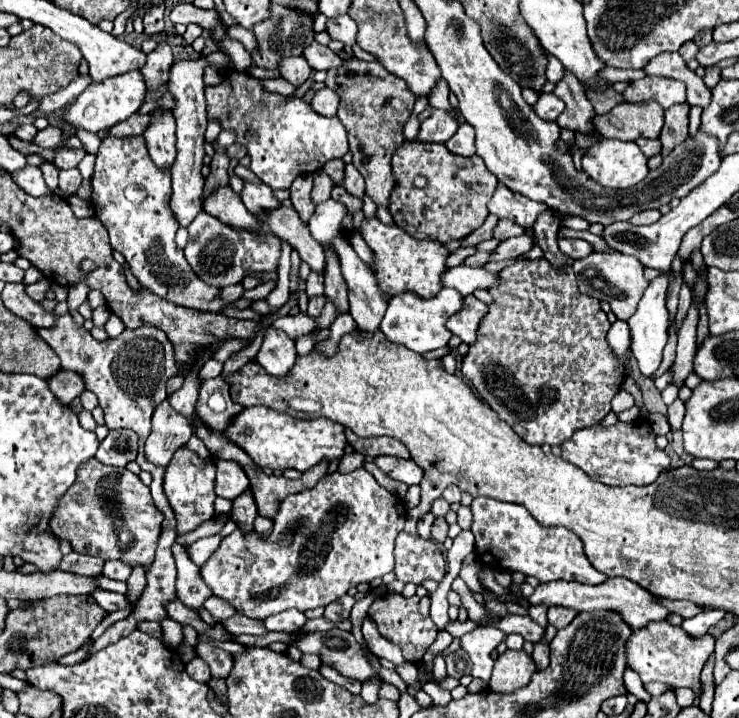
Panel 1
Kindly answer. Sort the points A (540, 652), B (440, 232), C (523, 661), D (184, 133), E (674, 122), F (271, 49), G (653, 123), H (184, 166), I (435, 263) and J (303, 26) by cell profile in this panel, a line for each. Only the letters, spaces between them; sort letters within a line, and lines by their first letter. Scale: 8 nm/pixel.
A
B
C
D H
E
F J
G
I

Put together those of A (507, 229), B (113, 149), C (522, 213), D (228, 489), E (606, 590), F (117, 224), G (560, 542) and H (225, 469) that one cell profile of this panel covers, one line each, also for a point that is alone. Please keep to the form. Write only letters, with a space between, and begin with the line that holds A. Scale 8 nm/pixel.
A
B F
C
D H
E
G

